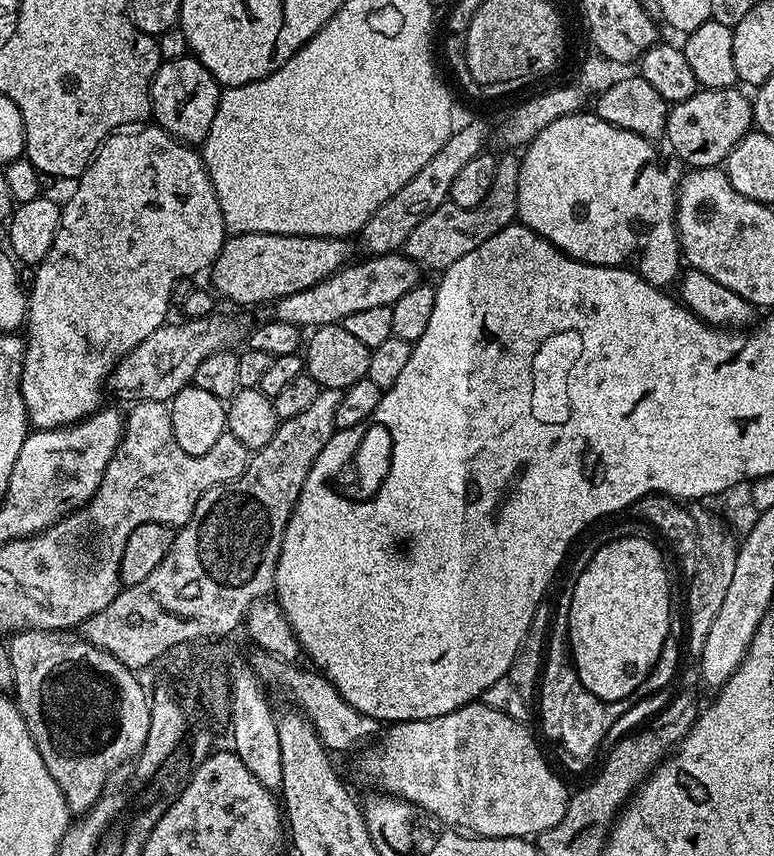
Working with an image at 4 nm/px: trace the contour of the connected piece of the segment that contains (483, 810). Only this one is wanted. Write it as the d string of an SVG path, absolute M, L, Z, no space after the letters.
M483 702L463 704L458 710L450 710L450 714L442 714L438 718L392 722L385 727L388 729L385 730L384 737L382 737L382 732L382 735L375 743L365 747L363 751L361 751L365 752L360 756L360 772L370 783L377 784L377 786L380 787L377 789L379 789L381 793L387 794L397 800L408 800L414 806L426 810L428 815L453 830L459 830L465 834L474 836L497 836L498 838L523 836L525 838L535 838L539 836L540 833L550 830L554 826L558 826L558 822L562 822L562 814L566 814L570 788L567 788L567 786L552 773L552 768L548 765L547 758L540 753L540 748L536 745L535 738L528 733L528 726L527 723L510 718L504 712L494 710L491 704L485 704Z

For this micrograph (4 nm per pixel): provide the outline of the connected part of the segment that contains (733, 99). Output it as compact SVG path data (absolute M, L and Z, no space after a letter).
M739 87L730 88L706 88L698 90L690 98L671 105L668 109L668 121L666 122L666 141L676 151L680 160L688 163L689 169L715 168L727 161L729 154L738 146L738 142L745 134L753 131L754 121L752 118L752 100L744 97L739 92Z

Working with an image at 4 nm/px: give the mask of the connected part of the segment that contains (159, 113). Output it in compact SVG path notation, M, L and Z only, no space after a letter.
M189 54L165 60L152 79L152 116L175 140L193 146L203 145L206 134L210 134L210 122L214 122L221 91L221 85L216 83L210 70L206 70L195 56Z

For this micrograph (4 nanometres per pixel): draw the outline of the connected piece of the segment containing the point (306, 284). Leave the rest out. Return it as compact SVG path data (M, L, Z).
M232 234L227 237L218 254L218 258L212 264L211 287L217 297L225 296L236 304L264 304L275 302L282 296L298 294L298 290L306 290L318 282L322 282L327 276L333 276L339 268L349 263L347 239L338 236L283 236L282 234Z

